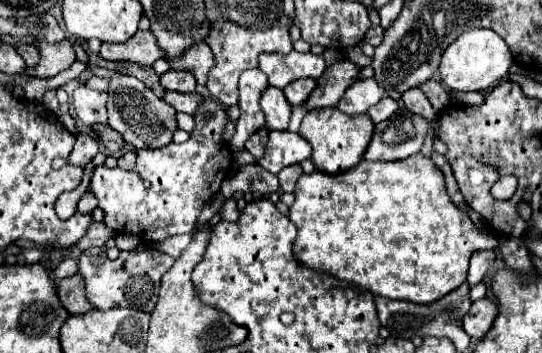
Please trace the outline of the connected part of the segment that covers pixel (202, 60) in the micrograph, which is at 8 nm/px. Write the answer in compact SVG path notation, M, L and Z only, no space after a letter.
M193 43L181 57L165 57L171 69L187 69L195 75L199 85L205 85L207 73L213 67L213 53L207 43Z

